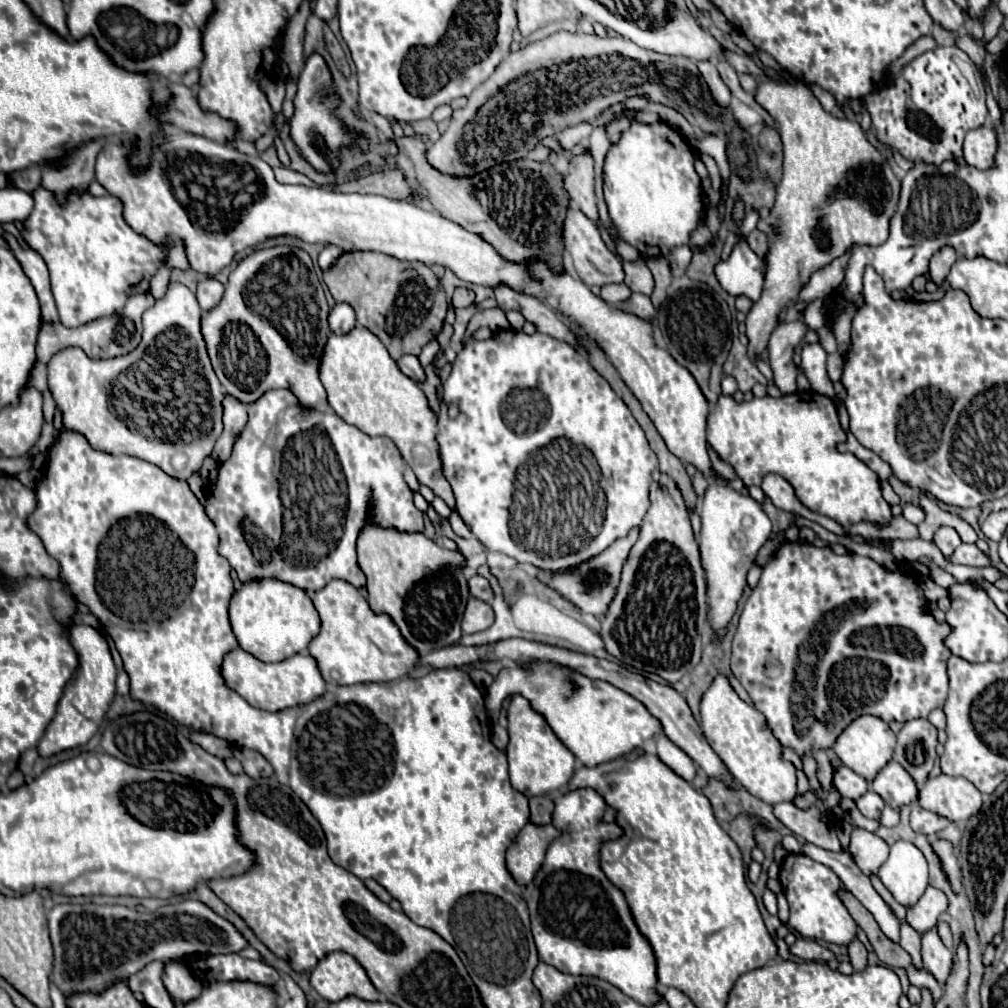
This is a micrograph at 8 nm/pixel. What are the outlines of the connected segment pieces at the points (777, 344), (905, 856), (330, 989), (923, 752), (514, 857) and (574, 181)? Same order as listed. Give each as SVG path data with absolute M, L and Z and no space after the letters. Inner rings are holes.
M792 321L782 323L774 329L768 343L768 365L774 371L774 383L784 395L790 395L796 391L796 377L804 373L800 365L794 363L792 351L802 341L806 333L804 321Z
M896 841L878 877L894 899L908 907L914 905L928 887L928 863L912 843Z
M342 951L328 953L318 961L310 971L310 985L326 1001L340 1001L346 995L364 1001L378 1001L380 997L358 961Z
M926 719L908 721L898 733L894 761L898 761L916 783L924 783L936 761L936 727Z
M530 823L516 835L506 851L506 867L520 887L526 887L534 879L534 873L544 861L546 847L558 835L560 829L556 829L554 825L536 827Z
M574 157L566 175L566 189L576 207L582 209L592 221L598 219L594 197L594 161L592 157Z

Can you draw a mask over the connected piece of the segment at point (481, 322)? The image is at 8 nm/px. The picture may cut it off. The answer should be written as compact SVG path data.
M492 307L492 309L484 309L484 311L478 311L470 323L468 323L468 329L466 329L466 335L464 335L464 343L472 339L472 333L480 327L490 327L490 331L504 331L504 329L510 329L510 323L504 315L504 311L500 307Z

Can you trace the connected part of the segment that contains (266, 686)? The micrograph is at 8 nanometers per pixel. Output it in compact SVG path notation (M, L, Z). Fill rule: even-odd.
M236 647L224 655L222 661L222 677L224 683L242 695L250 705L264 709L264 711L278 711L294 705L304 705L320 697L326 689L324 679L316 667L316 661L308 653L296 653L278 663L264 663L244 649Z

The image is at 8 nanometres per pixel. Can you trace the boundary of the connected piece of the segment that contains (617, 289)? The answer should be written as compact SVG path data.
M610 283L610 285L604 285L604 287L600 287L600 299L604 299L608 305L618 305L618 303L622 303L626 297L630 297L630 289L624 285L624 283L620 283L620 285L614 285L614 283Z

